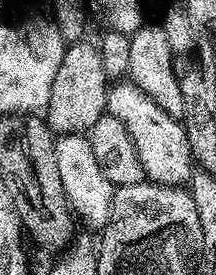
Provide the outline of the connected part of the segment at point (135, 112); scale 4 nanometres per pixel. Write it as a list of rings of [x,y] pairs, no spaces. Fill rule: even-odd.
[[[121,79],[110,84],[105,108],[115,119],[119,119],[119,123],[123,123],[123,127],[127,127],[127,135],[131,135],[135,143],[139,163],[150,182],[184,186],[193,177],[195,162],[184,124],[178,118],[167,115],[167,111],[163,111],[163,107],[159,107],[159,103],[155,103],[155,99],[146,95],[135,82]]]

